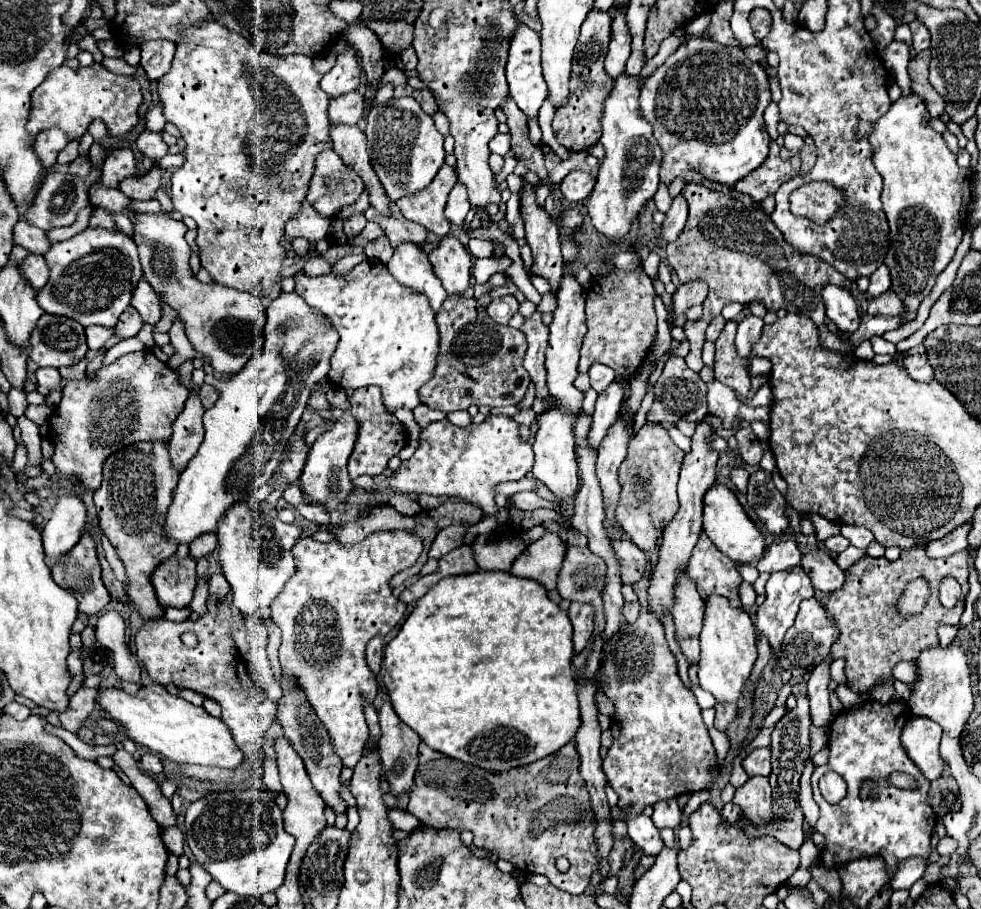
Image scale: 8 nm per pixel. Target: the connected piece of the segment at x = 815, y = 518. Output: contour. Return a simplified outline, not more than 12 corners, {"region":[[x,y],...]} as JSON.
{"region":[[808,513],[820,541],[840,533],[840,525]]}

